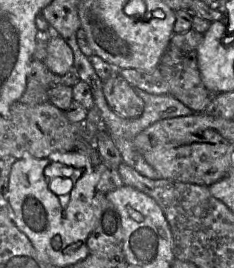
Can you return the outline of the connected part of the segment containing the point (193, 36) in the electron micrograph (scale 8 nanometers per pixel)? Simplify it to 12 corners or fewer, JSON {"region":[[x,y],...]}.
{"region":[[174,33],[157,67],[195,113],[213,95],[198,68],[203,34]]}

